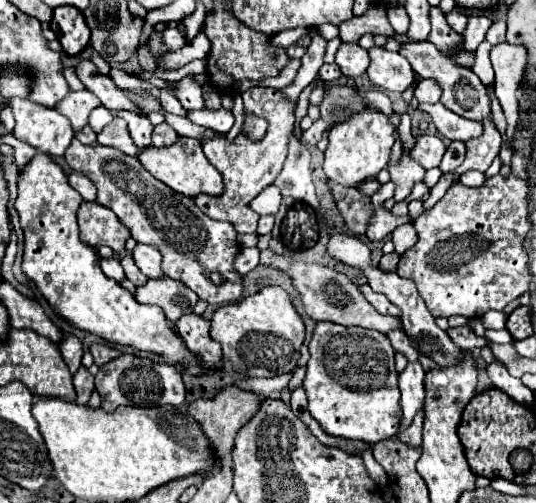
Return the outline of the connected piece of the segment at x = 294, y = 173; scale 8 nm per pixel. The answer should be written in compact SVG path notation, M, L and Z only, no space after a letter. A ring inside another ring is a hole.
M296 137L290 139L284 169L274 183L276 187L280 187L284 197L292 197L312 205L318 211L318 219L322 221L322 213L318 209L318 199L312 185L312 177L310 177L310 153Z

